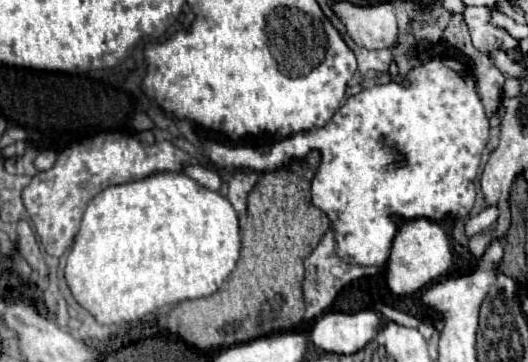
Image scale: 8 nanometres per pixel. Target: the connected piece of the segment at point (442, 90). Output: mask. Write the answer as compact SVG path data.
M433 59L409 75L409 87L397 83L375 85L347 99L333 119L315 131L294 134L277 141L267 153L243 145L223 145L211 139L203 141L203 153L215 167L243 169L245 173L261 173L275 169L291 157L303 157L309 151L321 151L321 167L311 183L313 205L327 213L335 231L335 253L341 261L361 267L383 267L389 259L393 237L401 221L425 217L441 221L447 213L469 215L475 205L475 175L481 151L489 139L489 119L485 117L481 99L475 91L471 71L455 59Z

